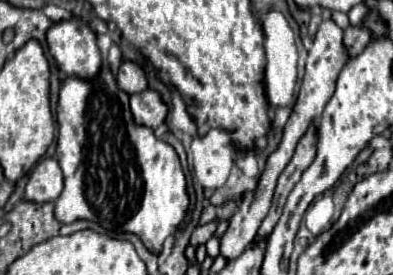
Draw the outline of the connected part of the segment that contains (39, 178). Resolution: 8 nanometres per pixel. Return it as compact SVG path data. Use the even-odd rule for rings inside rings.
M44 158L32 170L24 198L28 202L54 202L62 192L62 170L56 158Z

